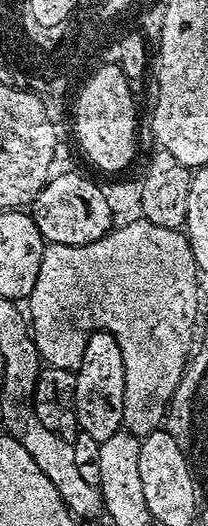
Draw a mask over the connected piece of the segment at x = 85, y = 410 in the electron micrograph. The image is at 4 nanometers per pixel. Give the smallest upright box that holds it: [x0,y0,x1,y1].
[75,331,125,445]

